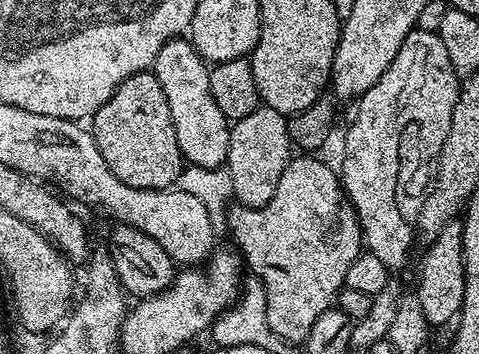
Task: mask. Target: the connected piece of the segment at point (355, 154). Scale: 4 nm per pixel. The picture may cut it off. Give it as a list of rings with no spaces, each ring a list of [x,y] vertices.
[[[417,27],[413,29],[410,35],[406,35],[394,63],[390,63],[390,67],[386,67],[382,79],[378,79],[378,83],[374,83],[374,87],[370,87],[370,91],[366,91],[358,99],[360,110],[357,111],[356,118],[353,119],[352,126],[349,127],[348,134],[344,137],[344,158],[341,159],[340,165],[338,164],[338,172],[342,178],[344,192],[348,200],[352,202],[352,208],[356,210],[357,219],[360,220],[362,241],[367,252],[378,255],[378,260],[381,263],[386,263],[389,271],[402,268],[408,261],[408,252],[412,249],[412,241],[414,245],[414,229],[410,222],[420,212],[420,205],[429,192],[430,178],[434,173],[436,156],[442,151],[442,143],[446,143],[446,135],[450,131],[450,119],[454,115],[454,103],[457,96],[458,78],[450,63],[450,55],[446,55],[446,47],[442,47],[440,34],[428,33],[425,29]]]

